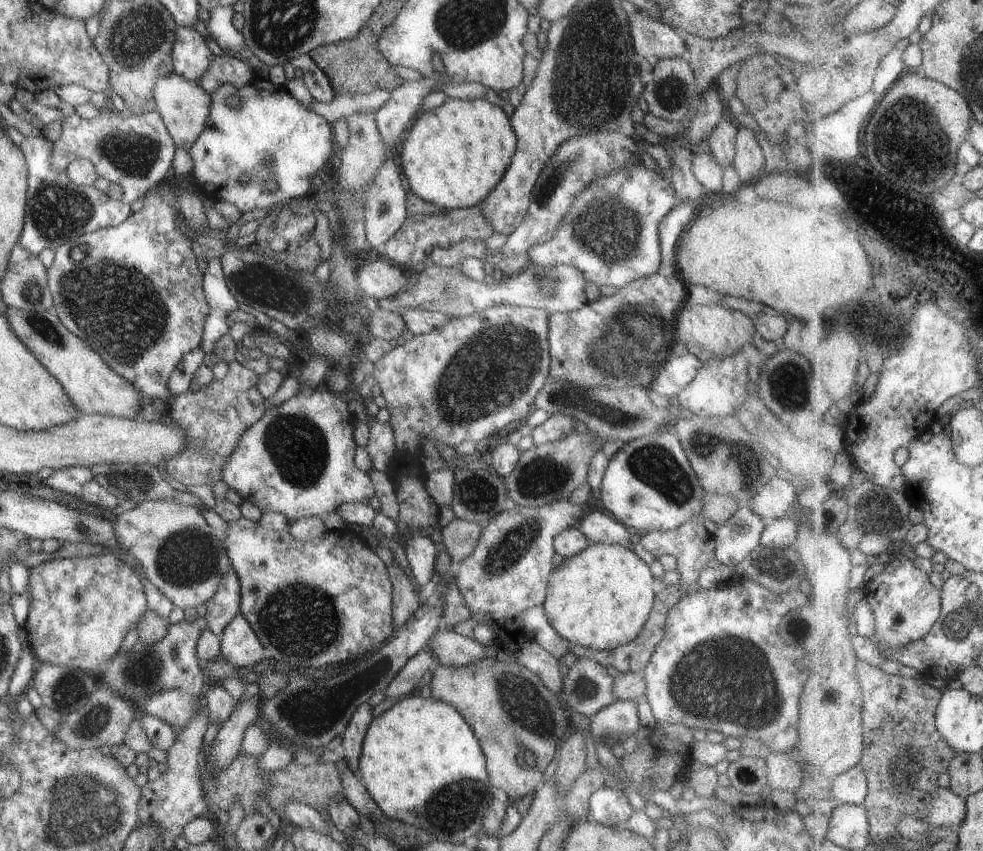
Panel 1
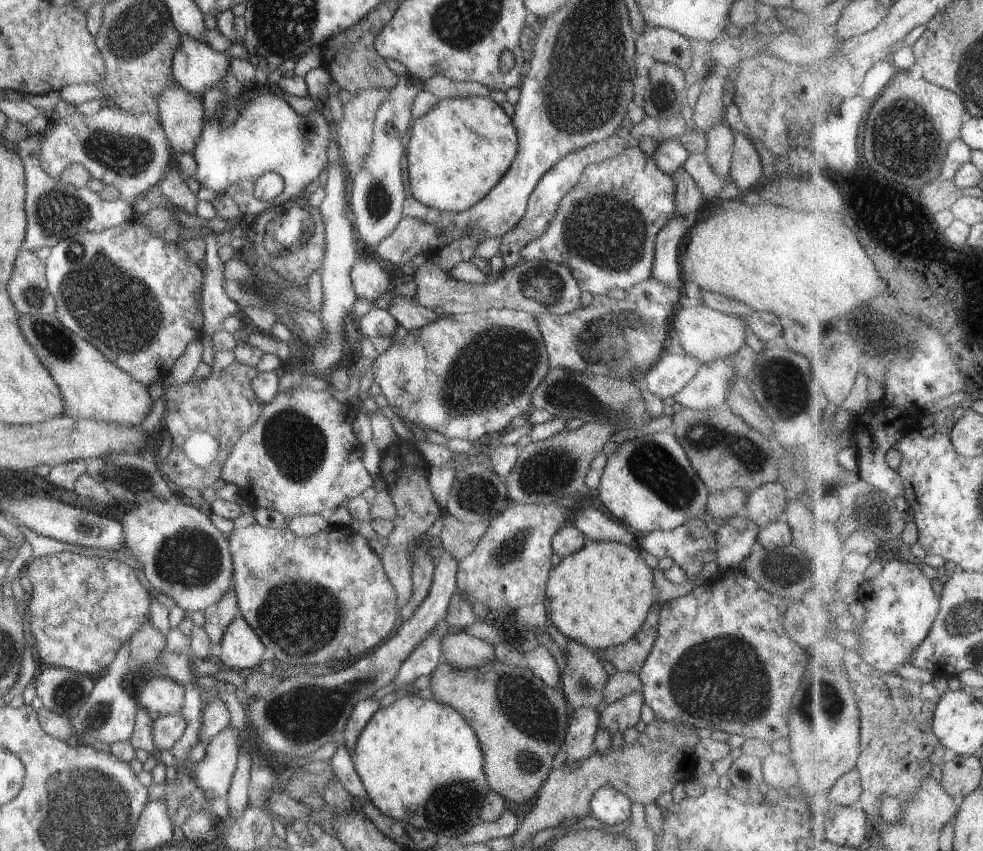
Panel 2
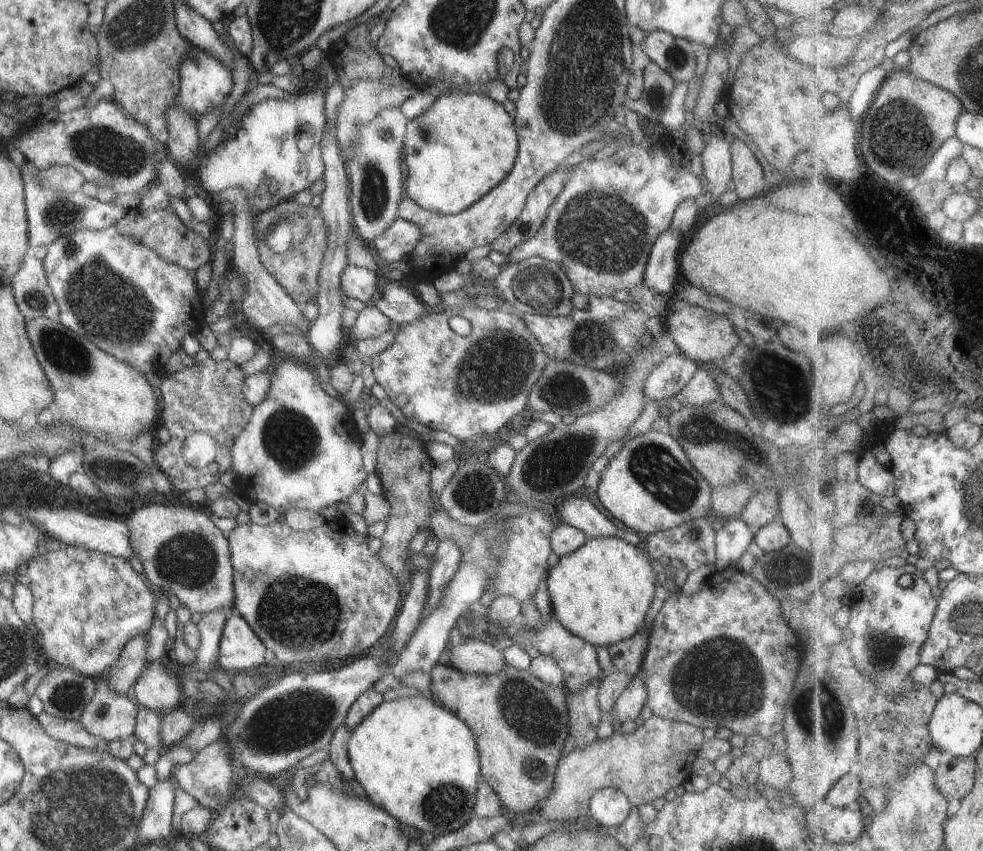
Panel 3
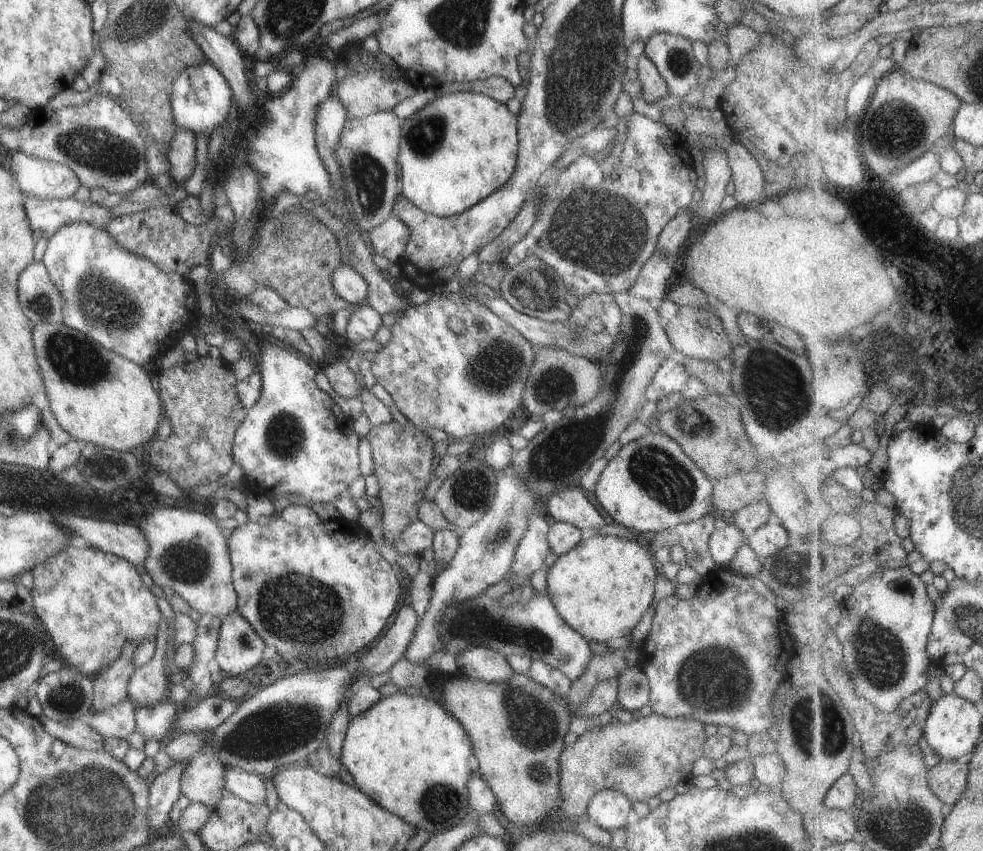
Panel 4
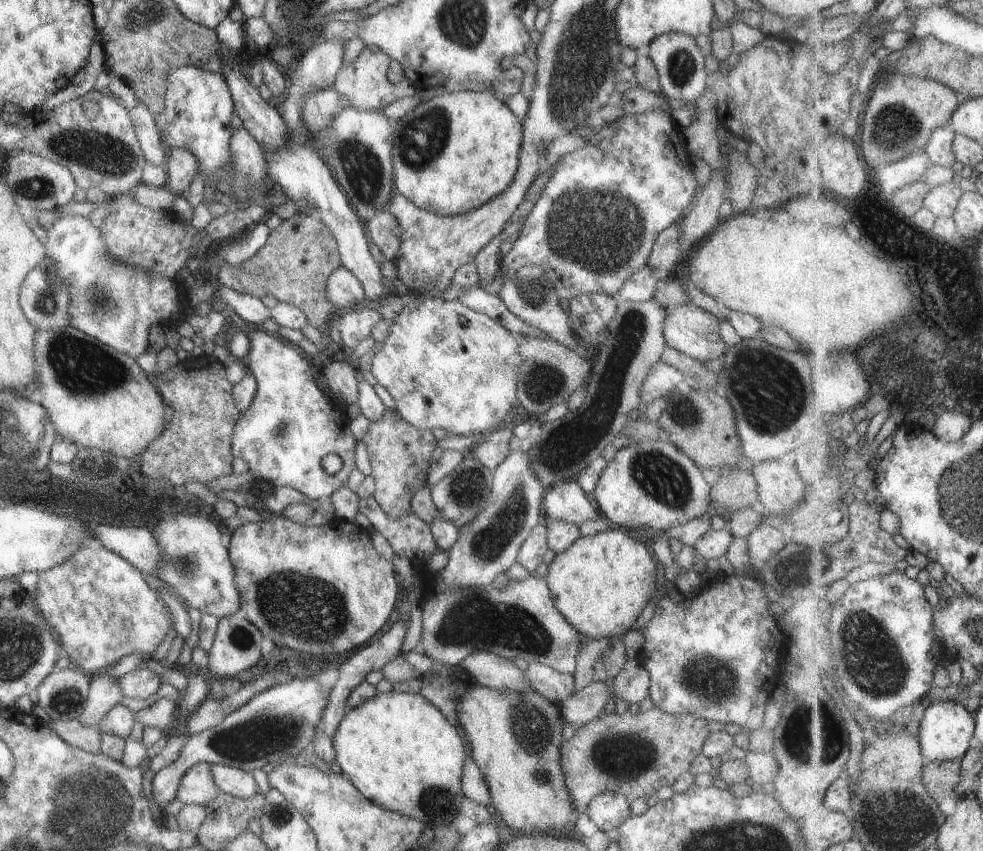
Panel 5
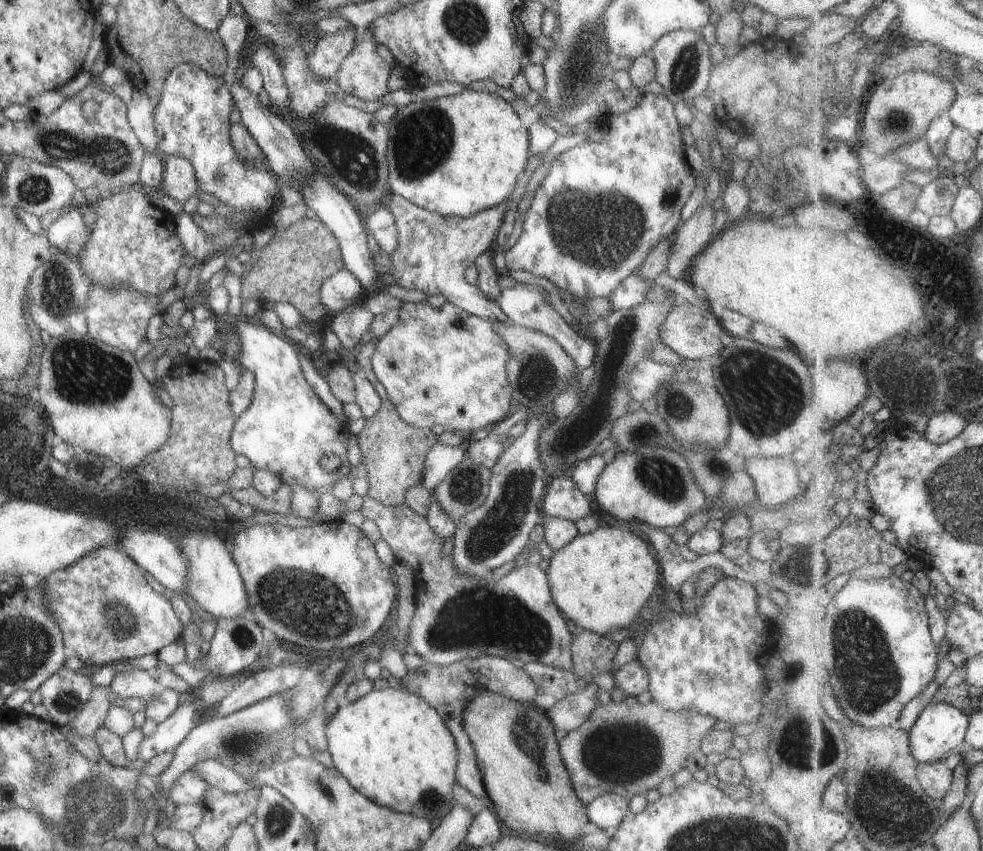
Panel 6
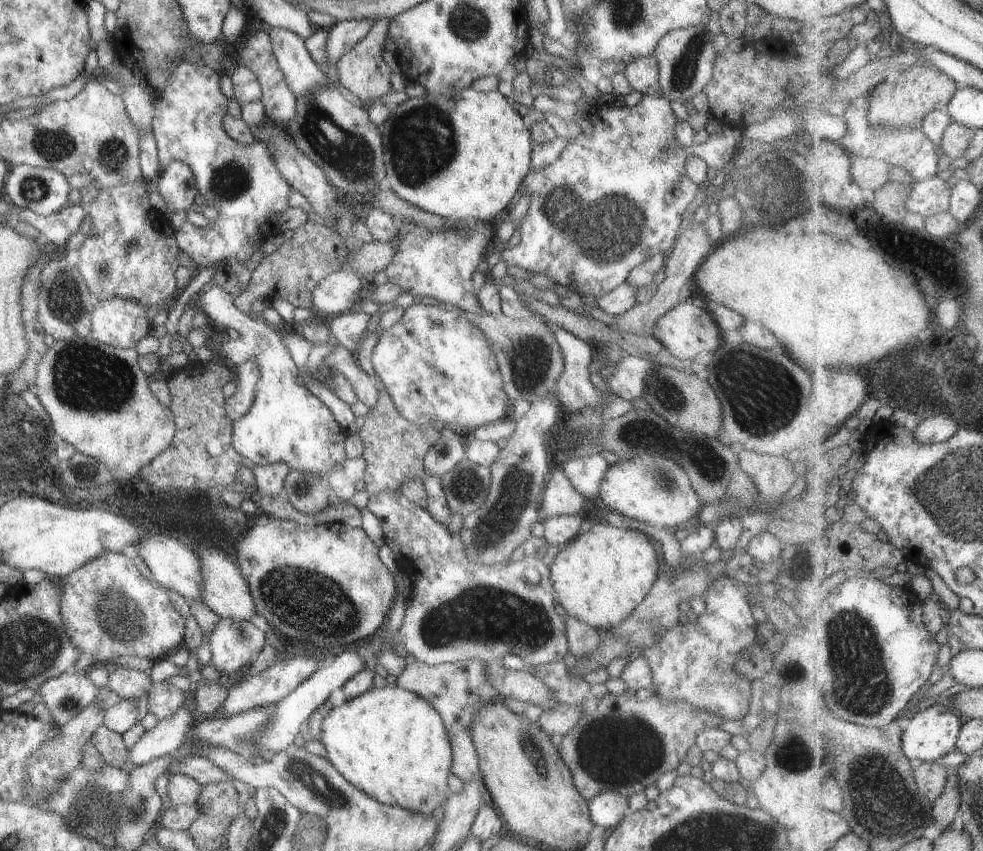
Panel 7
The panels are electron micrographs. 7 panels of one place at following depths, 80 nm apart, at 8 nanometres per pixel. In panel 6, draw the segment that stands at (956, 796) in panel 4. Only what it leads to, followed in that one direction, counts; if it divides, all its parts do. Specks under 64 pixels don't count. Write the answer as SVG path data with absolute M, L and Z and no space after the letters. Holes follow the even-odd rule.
M942 761L921 763L915 770L917 780L920 780L936 808L944 806L945 795L951 790L954 781L954 770Z

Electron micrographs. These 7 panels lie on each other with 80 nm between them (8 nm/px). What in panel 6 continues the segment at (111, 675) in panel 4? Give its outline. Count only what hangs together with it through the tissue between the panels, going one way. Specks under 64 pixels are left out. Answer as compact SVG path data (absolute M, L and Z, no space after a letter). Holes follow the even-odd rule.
M92 685L89 698L79 708L78 715L67 724L75 734L93 735L102 726L106 712L112 705L111 693L109 687Z

